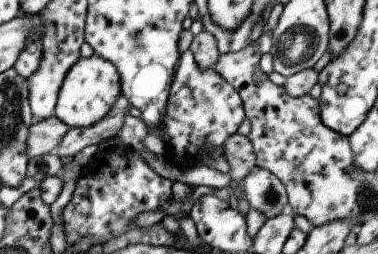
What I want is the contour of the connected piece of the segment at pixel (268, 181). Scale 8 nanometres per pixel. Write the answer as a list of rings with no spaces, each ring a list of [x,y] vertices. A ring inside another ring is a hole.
[[[259,168],[245,176],[241,183],[250,208],[263,212],[267,219],[282,214],[288,196],[285,186],[273,172]]]

